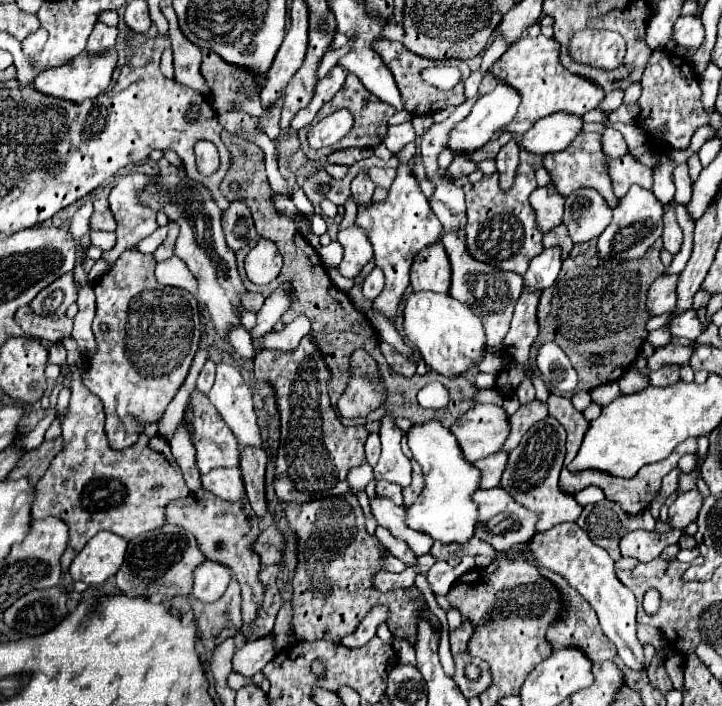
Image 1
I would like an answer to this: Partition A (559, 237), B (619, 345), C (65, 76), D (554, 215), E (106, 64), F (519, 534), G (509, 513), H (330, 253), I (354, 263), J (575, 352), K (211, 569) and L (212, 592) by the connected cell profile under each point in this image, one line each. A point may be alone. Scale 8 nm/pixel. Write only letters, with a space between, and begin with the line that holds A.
A
B J
C E
D
F G
H
I
K L

